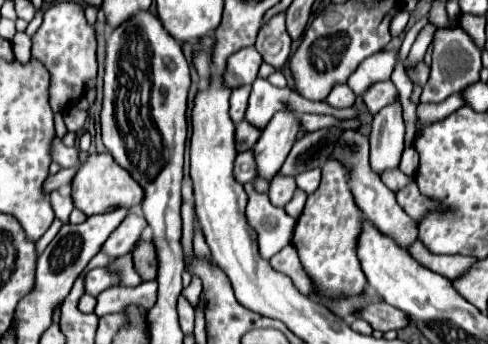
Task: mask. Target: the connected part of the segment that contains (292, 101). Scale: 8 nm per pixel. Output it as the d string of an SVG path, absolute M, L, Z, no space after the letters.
M257 78L253 82L251 88L251 96L249 96L249 108L245 118L257 126L257 128L265 128L269 124L269 120L273 118L273 114L279 110L279 104L285 104L285 108L299 112L299 104L297 104L297 94L291 88L275 88L271 86L267 80Z

